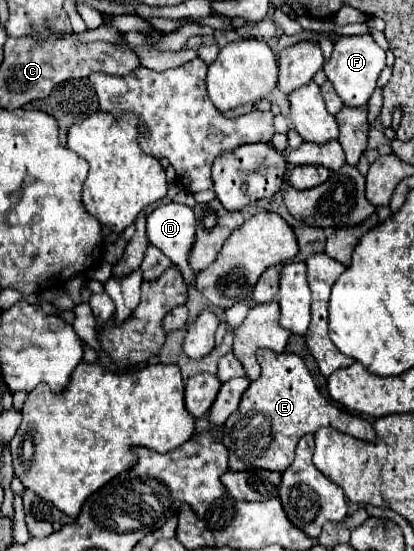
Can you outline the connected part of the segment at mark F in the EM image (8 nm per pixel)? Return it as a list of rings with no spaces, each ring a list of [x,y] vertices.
[[[365,33],[339,37],[337,43],[333,45],[331,57],[323,65],[323,71],[347,107],[361,107],[369,101],[371,93],[375,91],[377,77],[383,71],[383,67],[385,67],[385,51],[375,43],[375,39],[369,33]]]

